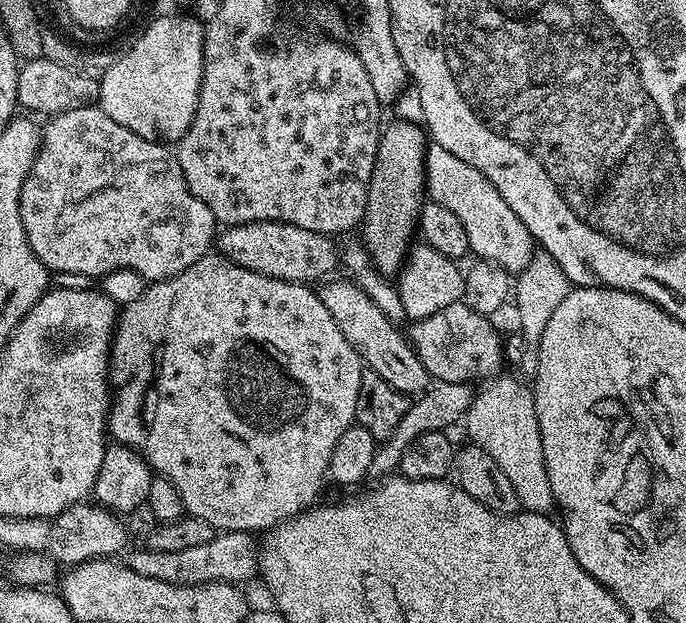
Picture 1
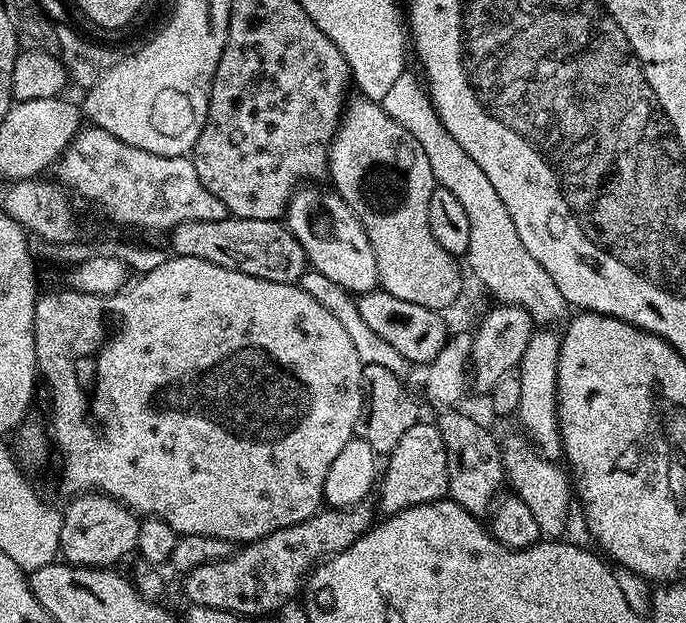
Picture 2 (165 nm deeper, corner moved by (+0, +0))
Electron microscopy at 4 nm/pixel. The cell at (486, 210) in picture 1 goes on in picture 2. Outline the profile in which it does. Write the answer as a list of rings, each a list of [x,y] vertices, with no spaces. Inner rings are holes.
[[[405,70],[393,82],[382,107],[390,118],[394,118],[394,122],[398,122],[398,126],[418,138],[422,150],[426,150],[426,158],[430,158],[430,170],[434,170],[437,185],[450,190],[450,194],[462,202],[466,218],[470,218],[470,246],[466,263],[481,280],[483,291],[501,305],[512,304],[526,310],[537,325],[556,326],[552,324],[560,319],[563,321],[569,315],[570,306],[562,298],[558,286],[554,286],[554,278],[550,278],[550,274],[546,274],[546,270],[530,258],[530,250],[526,250],[526,246],[522,246],[522,238],[518,238],[518,229],[514,226],[514,218],[510,218],[510,210],[506,210],[502,198],[498,198],[490,178],[482,172],[482,166],[478,166],[478,162],[474,162],[474,158],[470,158],[470,154],[454,142],[419,77],[411,76],[411,71]]]

